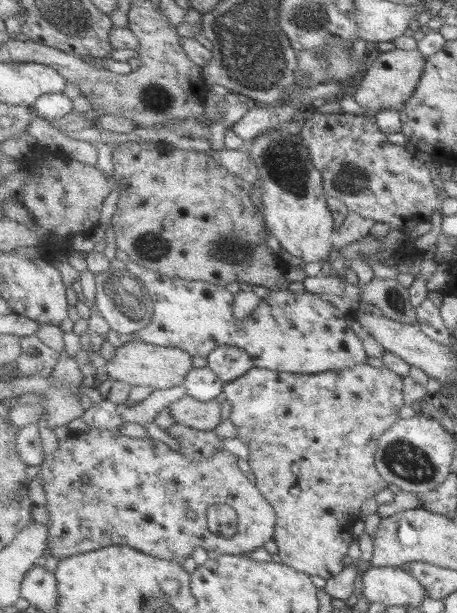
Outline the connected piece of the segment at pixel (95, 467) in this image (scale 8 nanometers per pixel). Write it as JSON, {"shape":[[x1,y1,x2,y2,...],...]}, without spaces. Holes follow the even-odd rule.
{"shape":[[94,429,84,436,80,434,78,438,61,442,61,448,58,448,51,462,42,465,39,474,44,481,46,506,51,515,48,548,52,556,61,561,110,546,123,545,182,564,198,547,224,554,245,554,262,548,277,538,277,509,258,485,242,472,238,459,235,449,225,449,219,450,212,458,194,462,180,450,172,450,162,440,152,437,132,438,122,434,119,429],[84,475,92,476,93,480,90,483,84,482],[222,503,231,504,239,512,239,531,233,538,212,532,209,525,210,507],[188,512,196,512,197,519,190,518]]}

